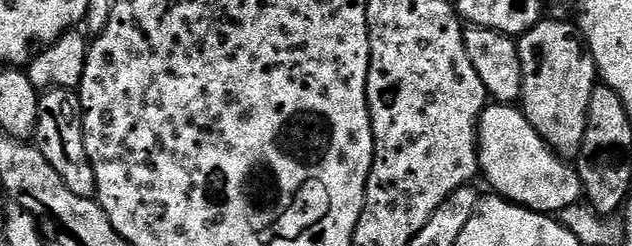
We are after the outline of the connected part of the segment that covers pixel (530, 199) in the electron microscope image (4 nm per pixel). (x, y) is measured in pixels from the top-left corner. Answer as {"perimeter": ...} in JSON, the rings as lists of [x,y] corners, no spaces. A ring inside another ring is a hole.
{"perimeter":[[[490,102],[481,114],[481,120],[477,123],[477,161],[480,174],[490,183],[492,190],[510,203],[518,203],[520,207],[530,207],[532,211],[542,213],[559,213],[567,209],[567,205],[575,205],[583,195],[581,179],[576,170],[569,167],[564,158],[552,151],[535,133],[531,121],[527,121],[524,110],[520,106],[507,103]]]}

